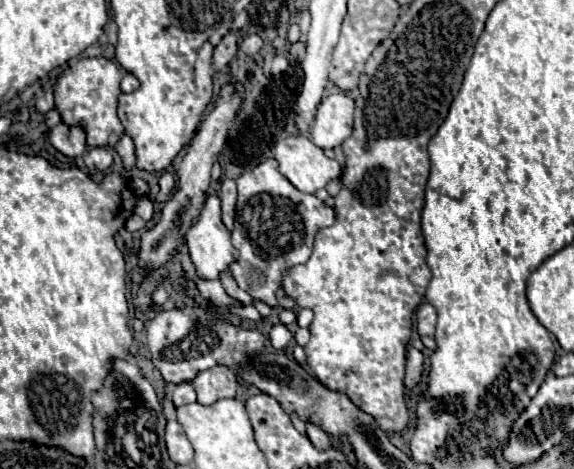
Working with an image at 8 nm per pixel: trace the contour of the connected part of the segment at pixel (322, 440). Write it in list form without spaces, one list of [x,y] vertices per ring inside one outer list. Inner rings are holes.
[[[307,424],[307,436],[313,442],[313,446],[317,450],[329,450],[333,446],[333,437],[327,436],[321,428],[317,428],[315,424]]]

